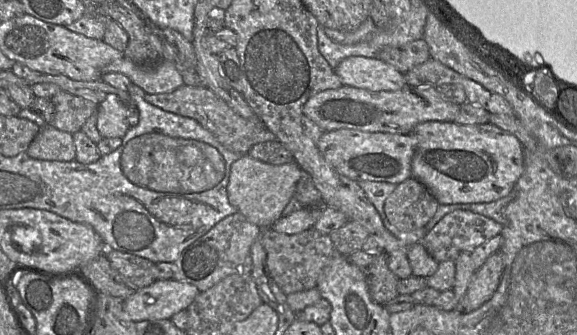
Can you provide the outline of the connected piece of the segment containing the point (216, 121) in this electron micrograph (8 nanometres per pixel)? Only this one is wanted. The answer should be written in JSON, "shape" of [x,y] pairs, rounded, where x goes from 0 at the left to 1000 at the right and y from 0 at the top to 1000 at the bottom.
{"shape":[[[317,251],[302,272],[279,281],[251,281],[251,299],[286,331],[340,358],[369,400],[374,418],[399,451],[428,460],[444,427],[477,418],[477,403],[449,355],[433,361],[409,340],[395,310],[359,260]]]}

